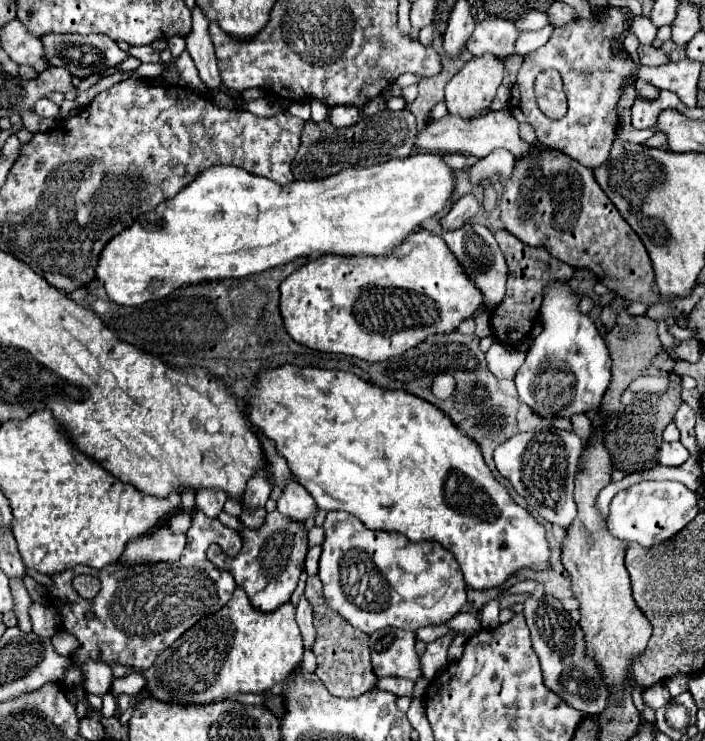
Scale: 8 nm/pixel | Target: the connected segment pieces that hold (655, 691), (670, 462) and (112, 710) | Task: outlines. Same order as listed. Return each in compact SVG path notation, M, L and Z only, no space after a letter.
M654 684L654 688L644 690L644 702L656 710L666 706L670 700L672 700L672 696L664 684Z
M664 442L658 456L664 466L680 466L688 460L688 450L680 442Z
M106 692L102 696L102 700L104 700L104 704L102 704L102 716L104 718L112 718L116 714L116 698L110 692Z

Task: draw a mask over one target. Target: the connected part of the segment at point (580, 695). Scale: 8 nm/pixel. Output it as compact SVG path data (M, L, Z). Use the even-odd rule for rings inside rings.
M530 596L524 600L524 618L532 634L532 648L540 658L544 684L552 692L562 696L566 704L574 706L584 714L596 716L604 712L608 704L608 690L602 684L596 664L584 656L582 630L576 622L572 622L562 602L554 596ZM600 684L602 684L602 690L600 690Z

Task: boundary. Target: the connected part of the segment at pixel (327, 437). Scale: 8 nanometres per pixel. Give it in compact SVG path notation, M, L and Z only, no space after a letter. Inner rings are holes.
M282 364L278 368L262 370L248 392L250 392L250 400L246 402L246 410L248 410L250 424L256 426L268 440L274 442L276 454L286 458L296 482L302 484L312 494L312 498L318 502L318 508L322 508L326 512L332 512L332 510L350 512L352 516L362 520L370 530L400 532L412 542L420 542L420 540L440 542L446 550L450 550L454 554L456 562L460 564L460 570L464 574L466 584L470 588L476 588L476 590L500 586L504 580L508 580L508 576L512 576L514 572L518 572L522 568L534 568L534 570L546 570L548 568L550 548L548 548L548 540L544 536L544 526L540 526L528 514L528 510L524 510L522 506L512 502L506 486L500 484L494 478L494 474L490 472L490 468L486 466L480 448L470 438L466 438L452 424L452 420L442 410L438 410L434 404L430 404L430 402L426 402L426 400L422 400L410 392L404 392L404 390L382 388L382 386L372 384L372 382L352 374L352 372L326 370L326 368L300 368L294 364Z

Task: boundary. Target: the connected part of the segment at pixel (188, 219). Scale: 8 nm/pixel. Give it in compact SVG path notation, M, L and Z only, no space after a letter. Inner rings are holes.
M430 152L392 158L368 168L348 168L322 180L294 180L286 186L234 166L208 168L198 174L194 184L178 192L178 196L158 204L146 216L138 216L130 228L116 234L98 258L96 280L102 282L112 302L140 306L148 300L160 300L186 284L246 278L302 256L388 256L408 236L420 230L426 220L444 210L454 188L454 168L444 162L444 154Z

